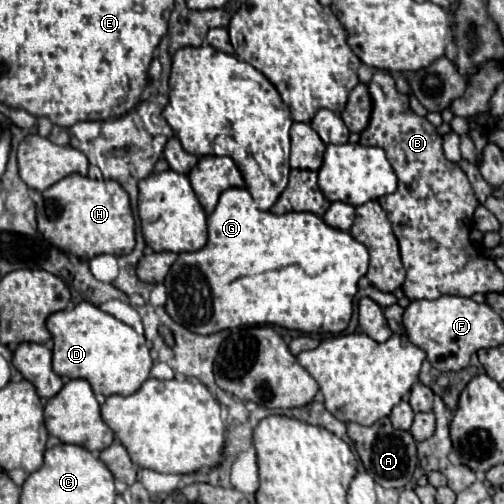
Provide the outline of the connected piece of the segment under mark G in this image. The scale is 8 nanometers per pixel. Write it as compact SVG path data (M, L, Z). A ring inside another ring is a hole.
M228 188L222 196L220 202L216 206L216 210L208 216L208 242L202 250L196 252L184 252L178 256L176 264L172 266L172 272L166 276L164 286L168 290L168 302L166 302L166 312L170 314L172 320L176 320L178 324L184 324L190 332L196 334L214 334L220 330L228 330L228 328L238 328L238 326L262 326L262 324L272 324L272 326L282 326L288 330L300 330L306 334L322 334L322 332L330 332L330 334L340 334L346 330L350 318L352 318L352 310L354 310L354 296L358 292L358 280L366 274L368 270L368 250L364 244L360 244L356 238L352 238L350 232L344 230L336 230L330 228L320 216L312 214L312 212L288 212L282 216L276 216L272 212L262 212L256 208L250 192L246 188Z

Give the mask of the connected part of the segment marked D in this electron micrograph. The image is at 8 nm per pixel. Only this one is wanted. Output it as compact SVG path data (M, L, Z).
M80 302L70 310L54 312L48 318L48 330L54 342L54 372L62 378L88 380L94 394L134 394L150 376L152 358L146 338L90 302Z

